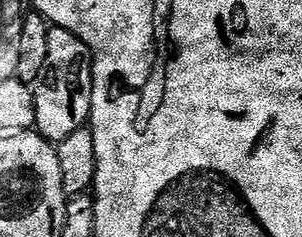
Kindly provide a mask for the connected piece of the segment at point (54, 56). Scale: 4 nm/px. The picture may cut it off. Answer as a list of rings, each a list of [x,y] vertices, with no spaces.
[[[49,26],[46,65],[32,87],[32,96],[36,105],[35,130],[49,143],[61,143],[66,137],[70,137],[70,133],[85,130],[92,117],[92,52],[88,50],[87,43],[80,40],[73,31]]]

